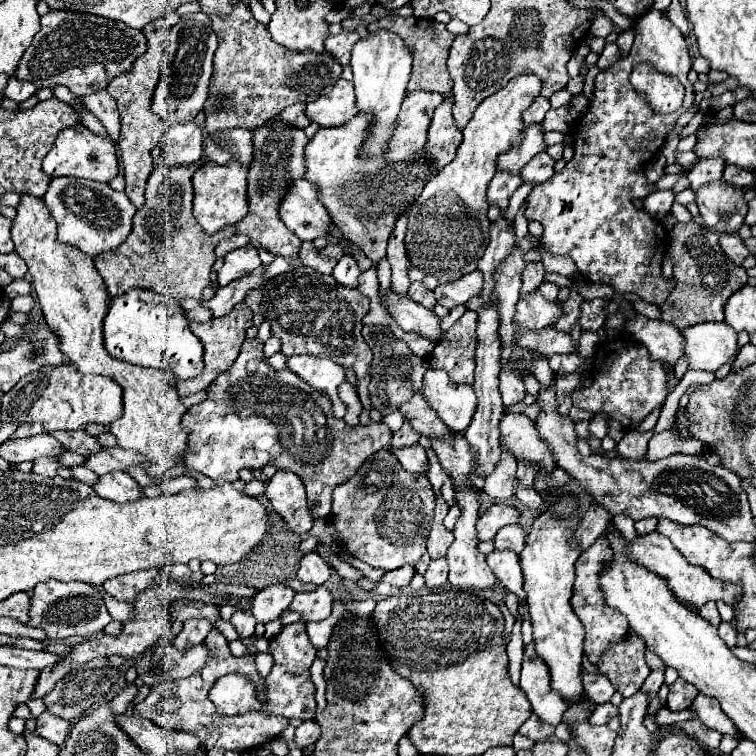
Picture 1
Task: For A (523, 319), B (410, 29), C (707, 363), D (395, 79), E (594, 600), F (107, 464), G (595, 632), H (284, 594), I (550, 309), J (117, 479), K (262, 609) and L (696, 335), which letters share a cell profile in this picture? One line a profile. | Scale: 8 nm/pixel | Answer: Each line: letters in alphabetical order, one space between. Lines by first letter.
A I
B
C L
D
E G
F
H K
J

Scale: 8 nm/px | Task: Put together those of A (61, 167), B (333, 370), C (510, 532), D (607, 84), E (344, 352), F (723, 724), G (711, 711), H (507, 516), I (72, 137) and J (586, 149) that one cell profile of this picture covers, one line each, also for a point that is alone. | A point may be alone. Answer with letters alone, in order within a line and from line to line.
A I
B
C
D J
E
F G
H

